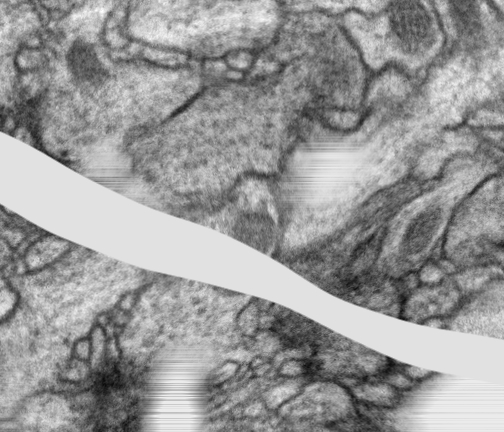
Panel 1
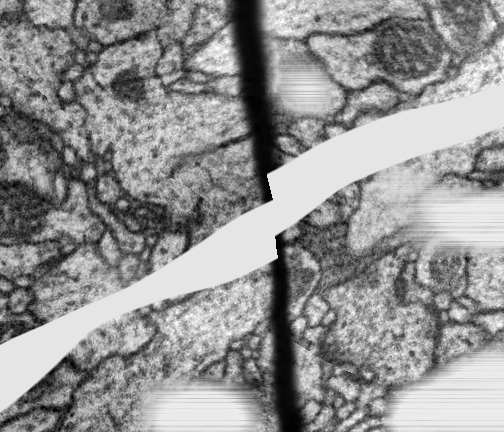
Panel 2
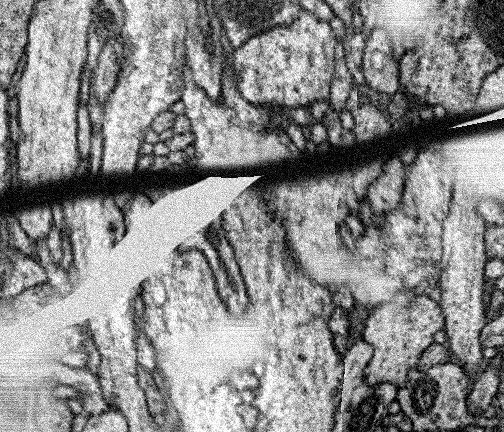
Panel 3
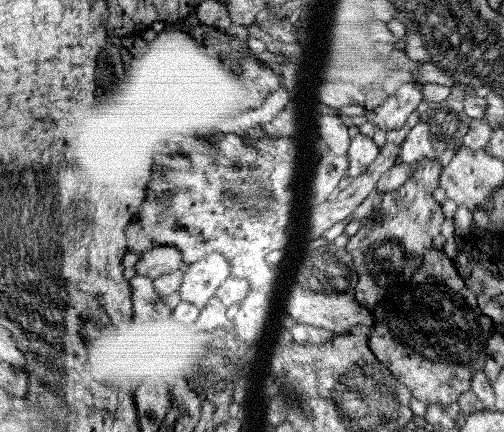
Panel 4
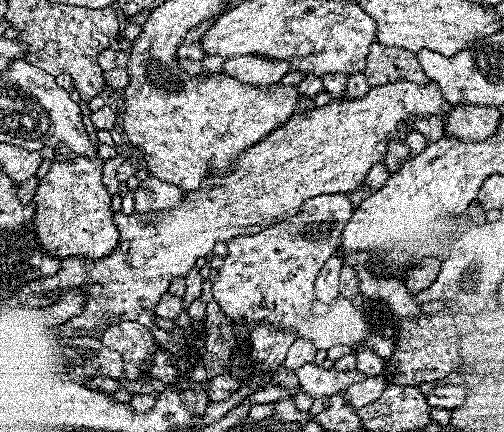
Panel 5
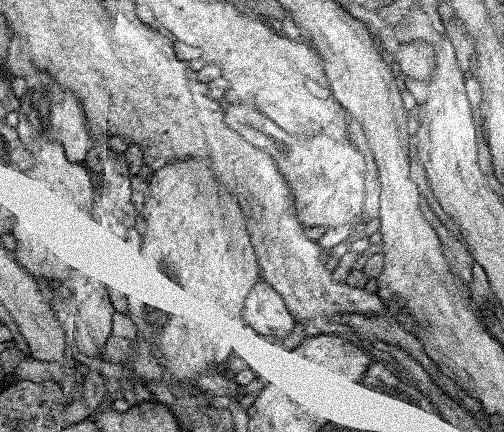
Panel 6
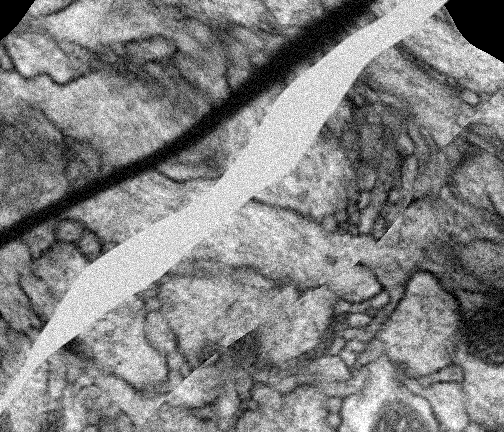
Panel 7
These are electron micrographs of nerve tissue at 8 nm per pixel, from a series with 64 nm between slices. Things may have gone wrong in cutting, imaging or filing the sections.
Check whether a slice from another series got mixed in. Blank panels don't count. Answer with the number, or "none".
4

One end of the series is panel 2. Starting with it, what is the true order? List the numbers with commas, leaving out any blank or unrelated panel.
2, 1, 5, 7, 3, 6

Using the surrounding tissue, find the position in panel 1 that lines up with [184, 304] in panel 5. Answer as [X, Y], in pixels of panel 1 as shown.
[93, 365]

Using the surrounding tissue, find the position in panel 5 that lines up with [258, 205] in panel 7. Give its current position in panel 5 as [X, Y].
[274, 220]

